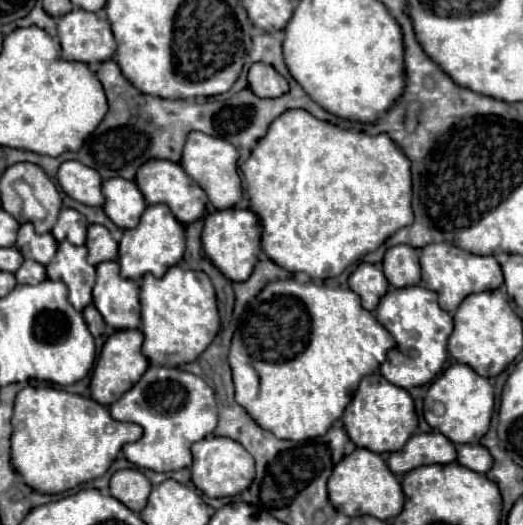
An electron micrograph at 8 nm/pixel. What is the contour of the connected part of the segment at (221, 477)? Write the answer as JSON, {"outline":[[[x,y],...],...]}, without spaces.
{"outline":[[[205,436],[203,440],[191,446],[193,452],[193,466],[191,466],[191,480],[209,498],[223,498],[223,496],[237,496],[239,492],[247,490],[253,476],[255,476],[255,462],[253,456],[235,440],[219,438],[219,436]]]}

